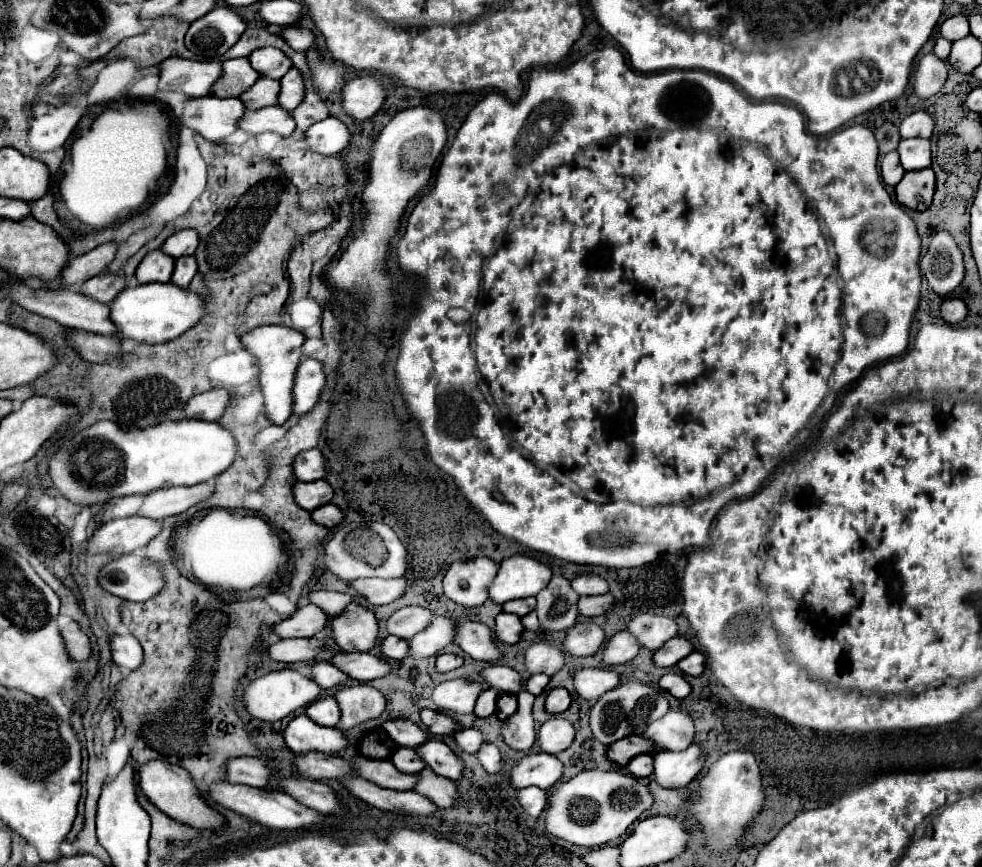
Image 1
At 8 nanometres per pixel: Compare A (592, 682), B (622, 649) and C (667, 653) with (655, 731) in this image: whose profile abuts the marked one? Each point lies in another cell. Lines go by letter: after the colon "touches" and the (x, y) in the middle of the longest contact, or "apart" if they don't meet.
A: apart
B: apart
C: apart

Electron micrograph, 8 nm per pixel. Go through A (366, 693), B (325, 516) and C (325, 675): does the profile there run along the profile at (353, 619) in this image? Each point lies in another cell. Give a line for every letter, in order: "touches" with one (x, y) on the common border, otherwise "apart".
A: apart
B: apart
C: apart

